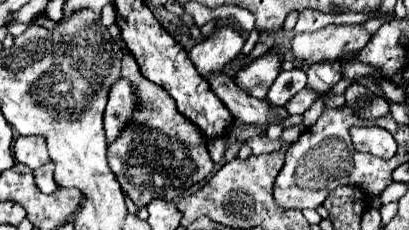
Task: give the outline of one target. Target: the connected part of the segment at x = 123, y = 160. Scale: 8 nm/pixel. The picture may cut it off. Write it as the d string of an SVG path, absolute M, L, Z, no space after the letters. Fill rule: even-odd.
M125 54L123 58L121 76L133 82L141 110L135 114L135 120L131 120L131 128L125 128L119 140L109 146L109 166L115 172L123 192L129 194L137 206L147 206L155 198L175 202L187 194L181 190L197 186L213 170L213 160L207 152L207 138L189 118L177 112L175 100L161 86L149 82L139 72L139 66L131 54ZM161 110L171 112L161 118Z

